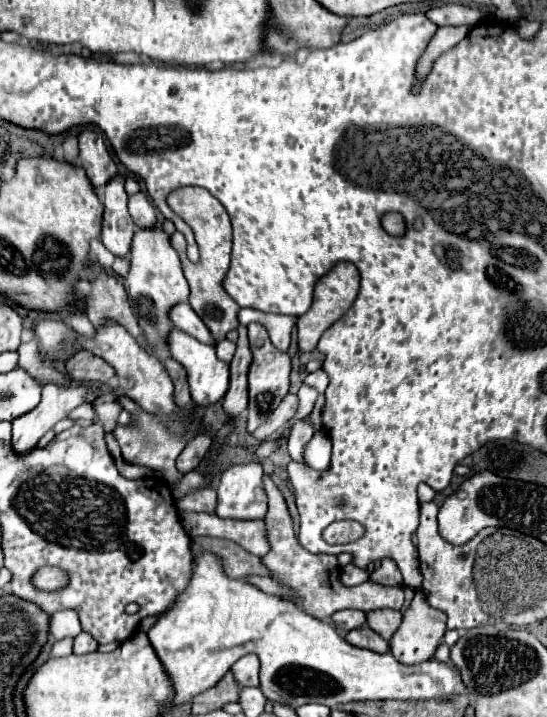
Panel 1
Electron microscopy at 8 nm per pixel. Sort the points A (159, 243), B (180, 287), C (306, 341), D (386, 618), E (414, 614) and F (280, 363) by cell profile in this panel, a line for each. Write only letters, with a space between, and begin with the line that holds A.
A B
C
D
E
F

